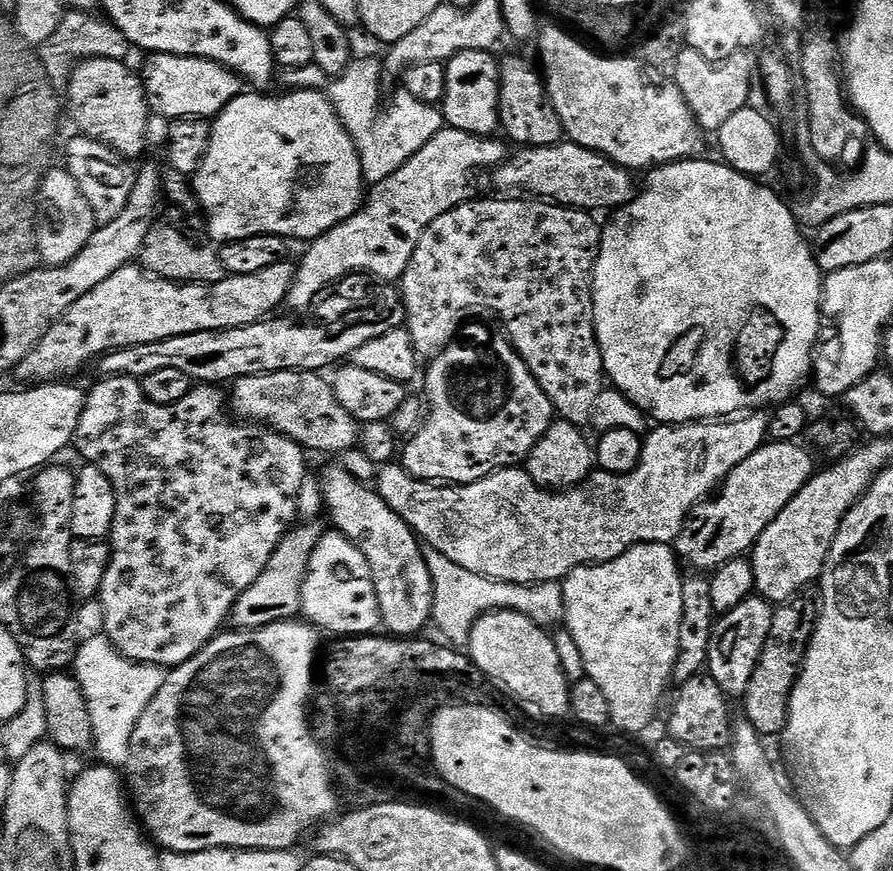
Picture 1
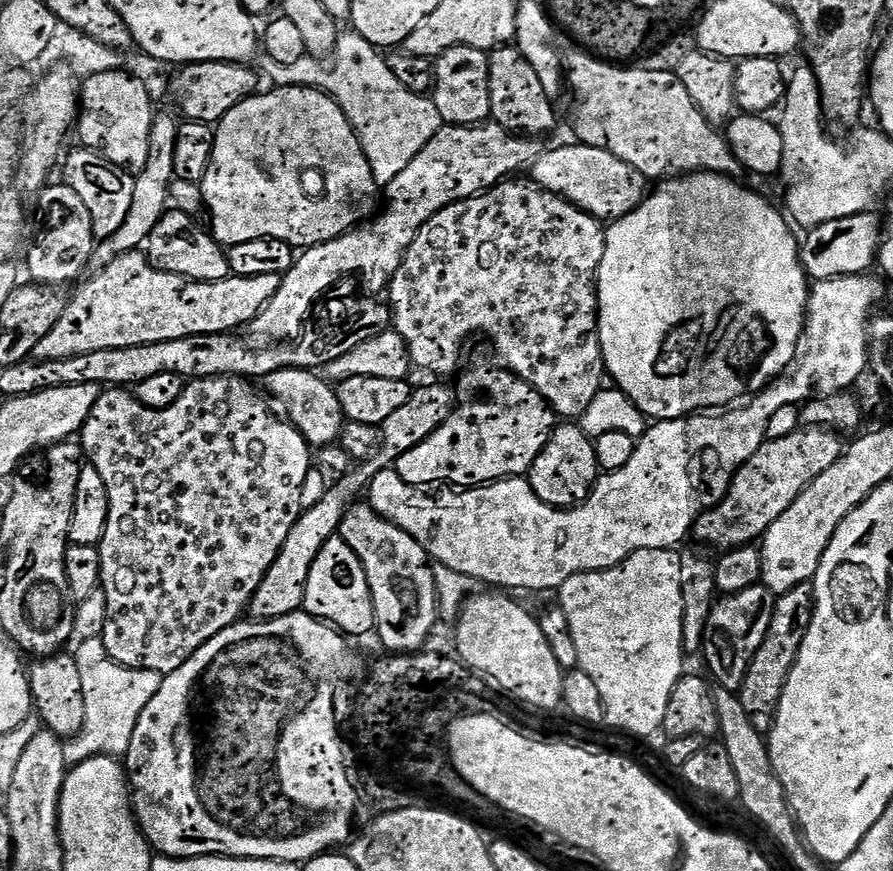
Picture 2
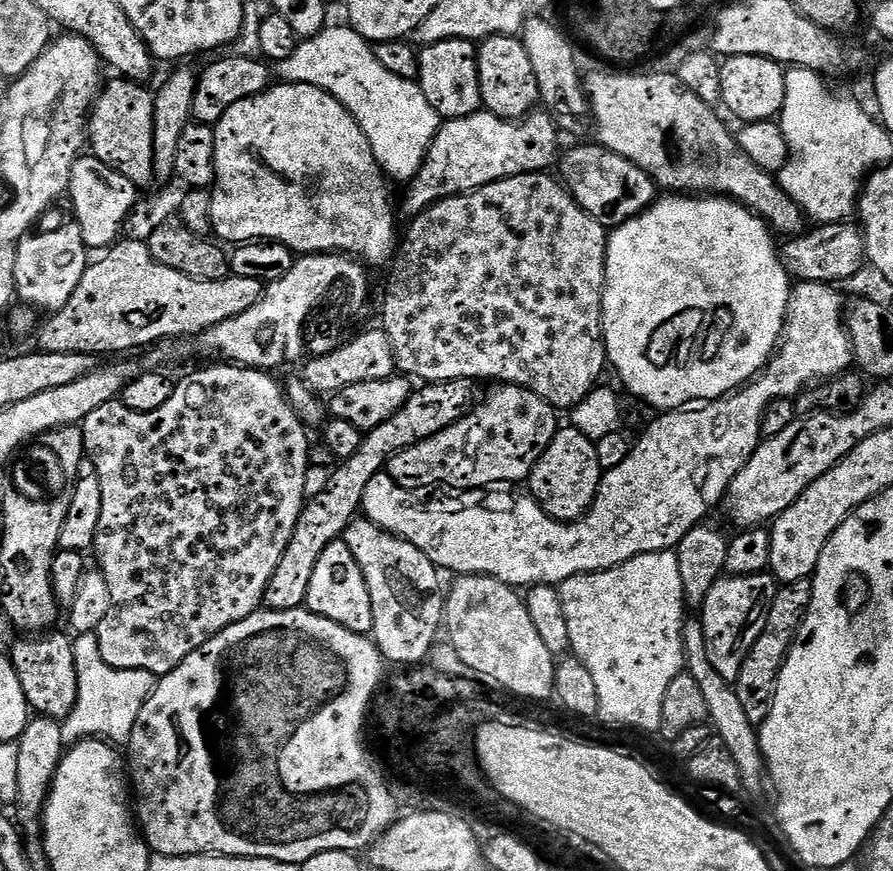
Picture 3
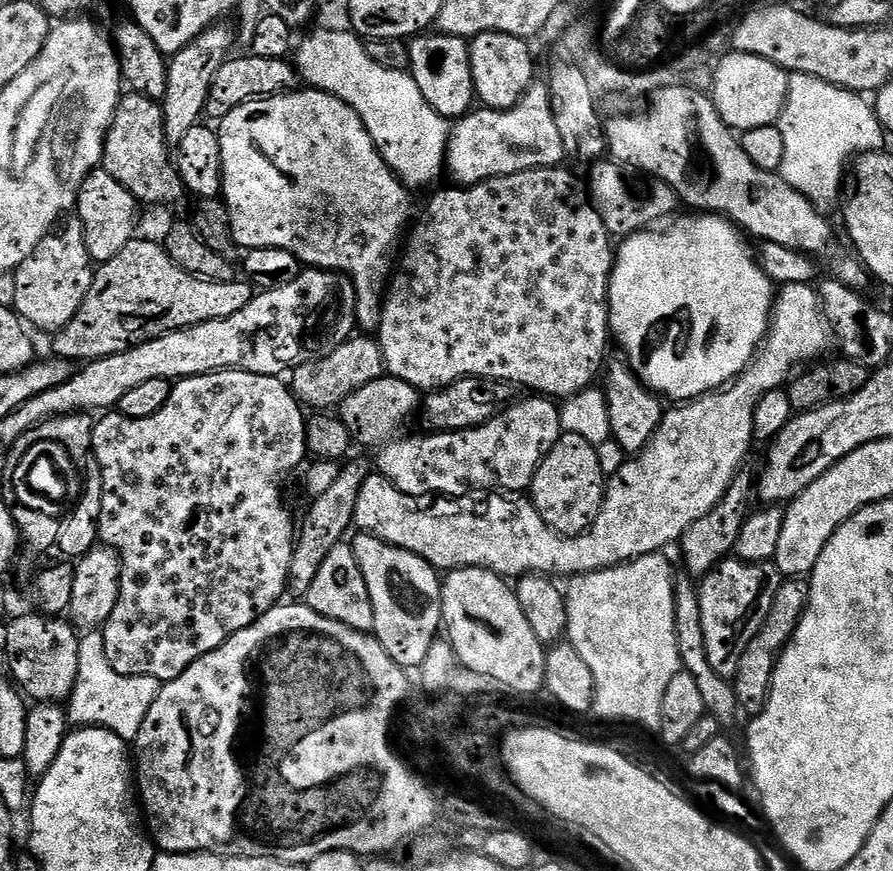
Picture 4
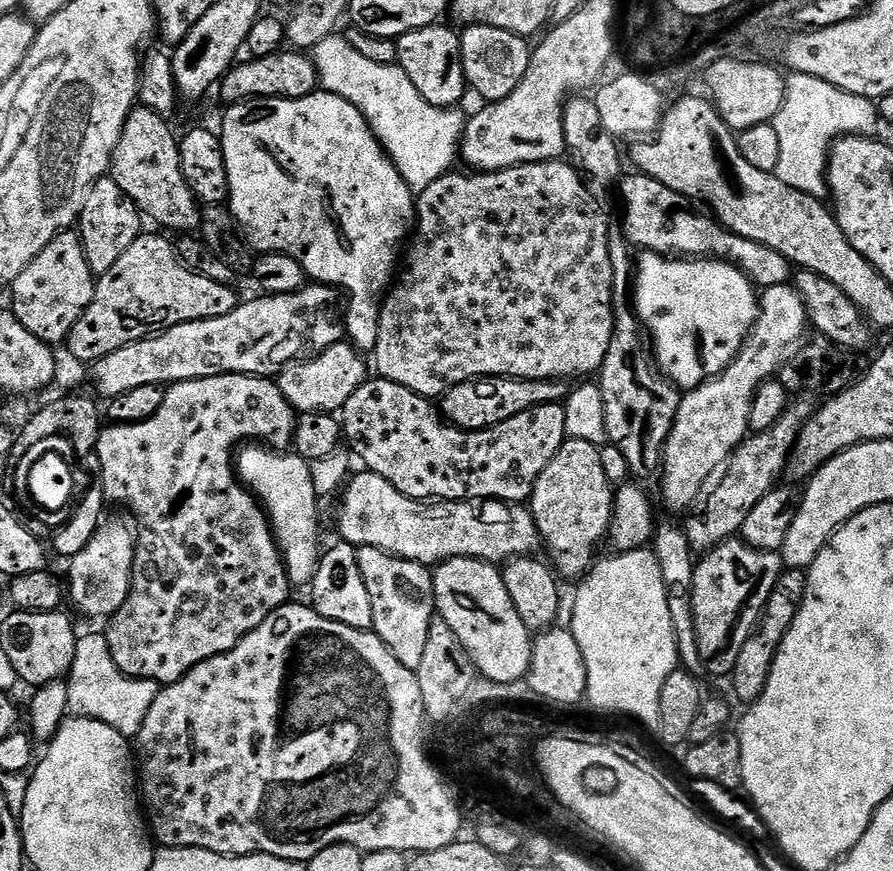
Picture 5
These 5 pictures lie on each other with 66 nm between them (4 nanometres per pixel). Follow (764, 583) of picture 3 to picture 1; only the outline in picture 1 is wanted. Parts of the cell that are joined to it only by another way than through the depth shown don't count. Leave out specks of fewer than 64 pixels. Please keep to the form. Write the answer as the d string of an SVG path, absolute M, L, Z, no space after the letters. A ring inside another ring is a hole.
M753 594L747 600L738 602L734 610L723 613L712 625L706 672L714 678L714 682L718 682L725 696L743 698L746 694L746 686L750 686L750 678L754 678L754 670L762 658L766 638L770 638L770 626L774 622L775 613L772 601Z

